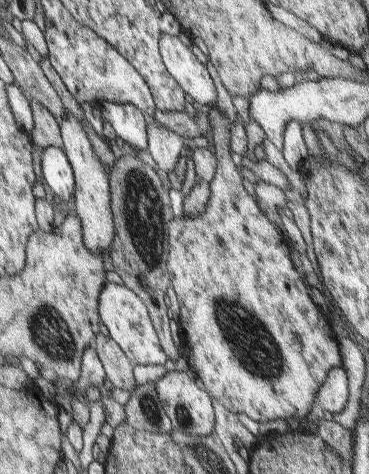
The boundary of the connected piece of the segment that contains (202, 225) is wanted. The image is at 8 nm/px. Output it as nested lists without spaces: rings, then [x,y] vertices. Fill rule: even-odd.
[[[211,105],[212,109],[209,111],[207,117],[211,124],[210,139],[216,153],[215,157],[215,171],[213,179],[209,182],[210,197],[206,201],[204,211],[196,217],[171,217],[165,221],[165,237],[167,246],[165,253],[162,255],[165,261],[165,271],[169,279],[169,285],[174,289],[176,300],[180,305],[180,337],[182,337],[182,354],[188,359],[187,363],[190,370],[196,375],[196,382],[208,394],[212,401],[222,403],[223,407],[229,413],[234,415],[242,413],[250,417],[253,421],[268,421],[270,419],[286,420],[290,417],[296,417],[298,420],[306,419],[308,409],[312,405],[312,401],[316,401],[317,390],[321,388],[327,380],[326,373],[330,373],[335,368],[342,366],[339,350],[337,347],[337,339],[330,322],[324,319],[324,315],[318,311],[318,307],[314,303],[310,303],[312,299],[306,293],[306,287],[300,279],[300,275],[294,271],[292,261],[290,261],[290,247],[286,245],[284,237],[272,227],[272,223],[264,217],[262,211],[258,209],[256,201],[244,191],[244,187],[240,185],[240,175],[233,165],[233,161],[229,157],[228,140],[232,133],[230,125],[227,120],[217,111],[217,106]]]

